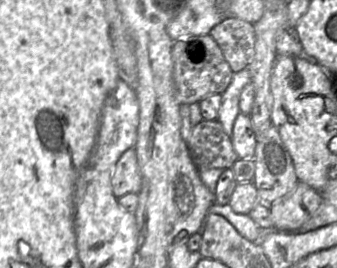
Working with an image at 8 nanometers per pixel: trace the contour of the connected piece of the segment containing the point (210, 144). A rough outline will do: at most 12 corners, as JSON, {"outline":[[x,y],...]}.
{"outline":[[218,120],[193,126],[186,145],[198,171],[238,159]]}

